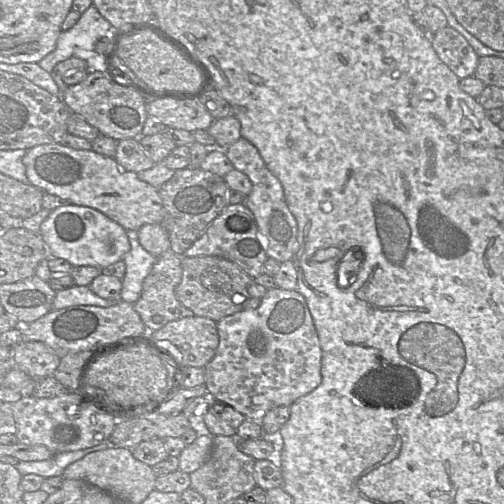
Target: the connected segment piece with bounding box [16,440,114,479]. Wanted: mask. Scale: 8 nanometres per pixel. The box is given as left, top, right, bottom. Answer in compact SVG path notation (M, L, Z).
M108 440L91 448L56 453L47 460L18 461L16 468L22 476L27 474L37 474L42 476L44 479L54 476L62 476L66 467L73 462L80 460L91 452L104 450L110 447L114 446Z

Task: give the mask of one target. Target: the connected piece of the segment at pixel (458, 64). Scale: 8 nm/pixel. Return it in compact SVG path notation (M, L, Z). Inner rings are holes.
M448 25L430 36L437 56L459 79L475 74L479 56L463 35Z

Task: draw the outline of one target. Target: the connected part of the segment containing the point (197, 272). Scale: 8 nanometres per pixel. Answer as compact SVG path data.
M217 256L182 257L182 279L176 288L181 304L196 316L206 317L215 322L245 310L249 299L249 284L254 279L237 264Z

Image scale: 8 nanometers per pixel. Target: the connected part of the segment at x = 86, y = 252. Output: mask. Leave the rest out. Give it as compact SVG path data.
M75 204L51 211L41 224L40 235L50 251L50 257L65 259L74 267L105 269L123 260L131 249L127 231L121 225L94 208Z

